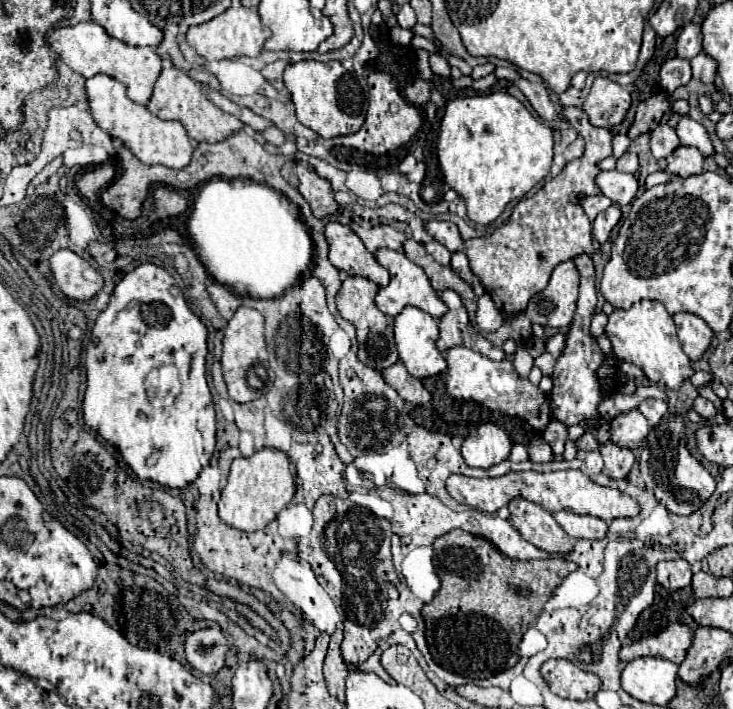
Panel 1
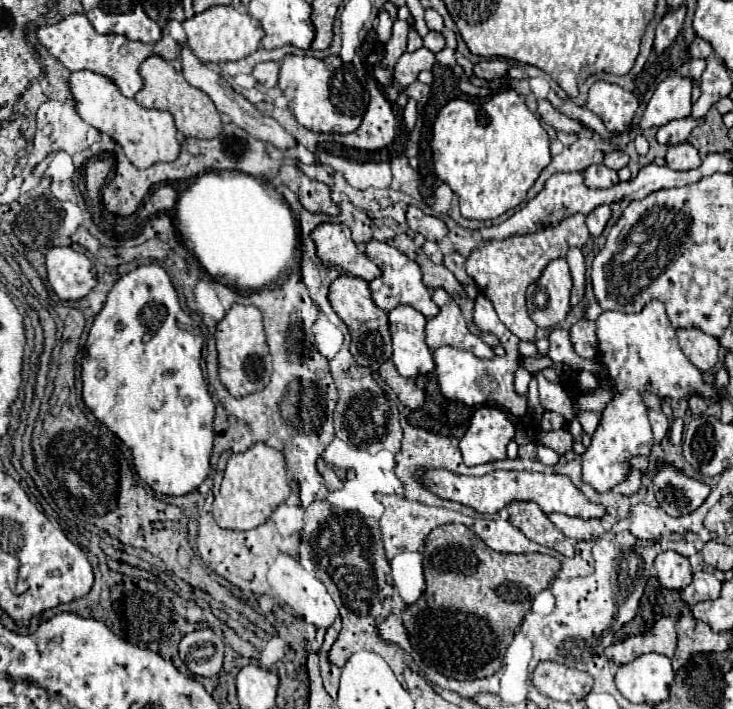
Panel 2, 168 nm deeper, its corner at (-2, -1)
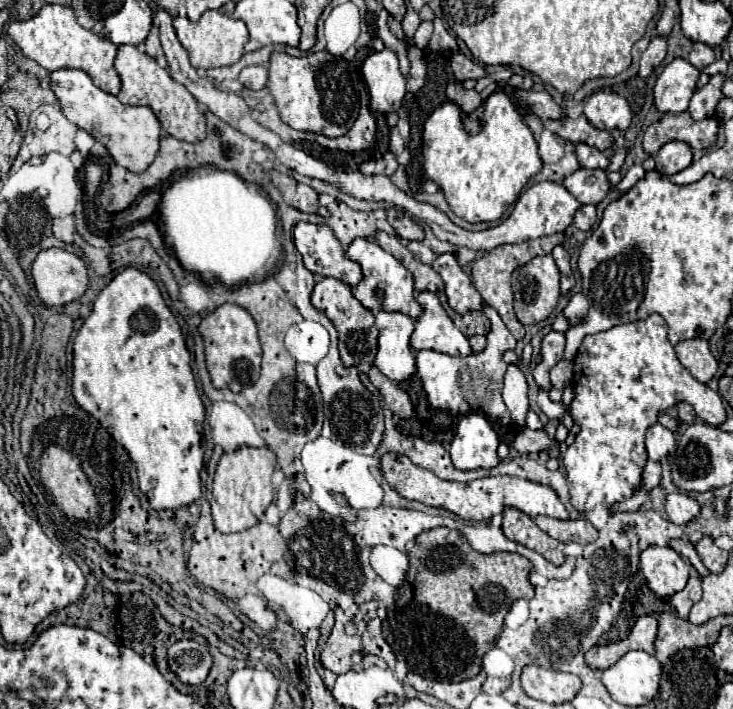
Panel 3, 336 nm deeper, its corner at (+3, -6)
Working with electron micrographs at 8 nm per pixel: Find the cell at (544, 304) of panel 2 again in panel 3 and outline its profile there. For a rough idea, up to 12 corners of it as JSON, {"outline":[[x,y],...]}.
{"outline":[[552,255],[512,273],[522,325],[544,321],[560,297]]}

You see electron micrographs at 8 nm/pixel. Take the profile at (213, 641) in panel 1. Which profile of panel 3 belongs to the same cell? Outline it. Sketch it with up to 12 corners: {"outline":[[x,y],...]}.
{"outline":[[180,639],[168,667],[182,683],[200,685],[212,667],[204,643]]}

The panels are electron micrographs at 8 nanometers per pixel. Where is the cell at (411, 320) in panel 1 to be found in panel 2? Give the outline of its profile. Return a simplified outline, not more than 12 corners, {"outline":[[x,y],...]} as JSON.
{"outline":[[411,306],[389,312],[393,362],[401,376],[435,370],[427,318]]}

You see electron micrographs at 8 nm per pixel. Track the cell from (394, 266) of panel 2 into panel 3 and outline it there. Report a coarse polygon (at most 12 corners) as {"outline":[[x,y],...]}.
{"outline":[[370,239],[346,257],[362,267],[354,297],[372,313],[416,319],[410,271]]}

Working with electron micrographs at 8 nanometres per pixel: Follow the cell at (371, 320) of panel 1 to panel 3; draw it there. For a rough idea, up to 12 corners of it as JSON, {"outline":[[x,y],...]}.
{"outline":[[326,277],[310,301],[334,323],[344,365],[376,357],[374,315]]}

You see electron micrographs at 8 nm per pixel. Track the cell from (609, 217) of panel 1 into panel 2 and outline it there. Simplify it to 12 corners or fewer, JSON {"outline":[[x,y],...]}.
{"outline":[[599,206],[587,216],[591,236],[601,236],[611,208]]}

